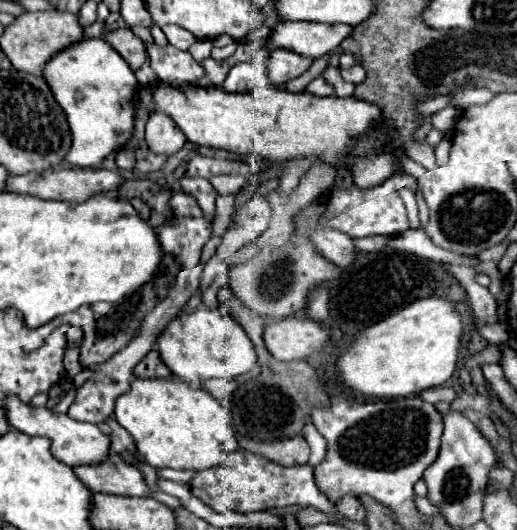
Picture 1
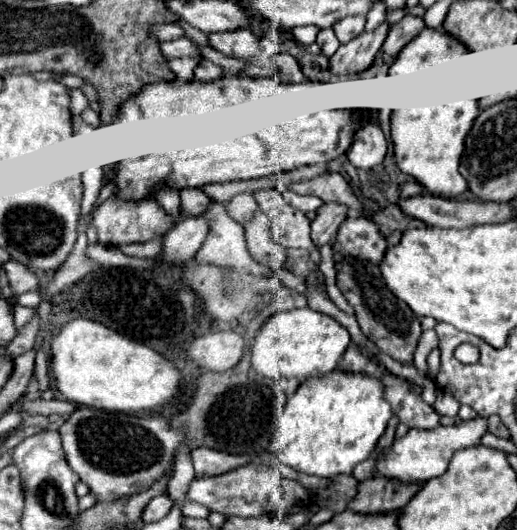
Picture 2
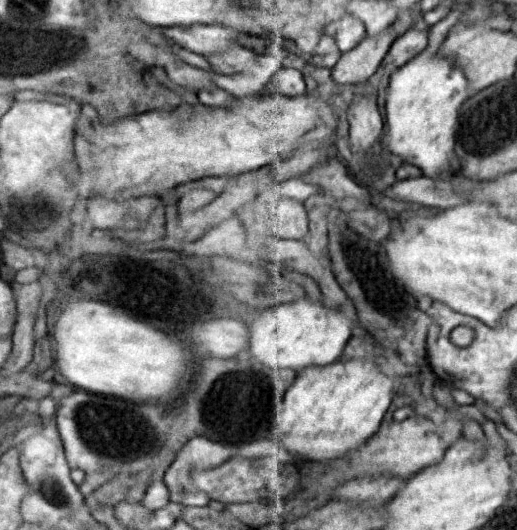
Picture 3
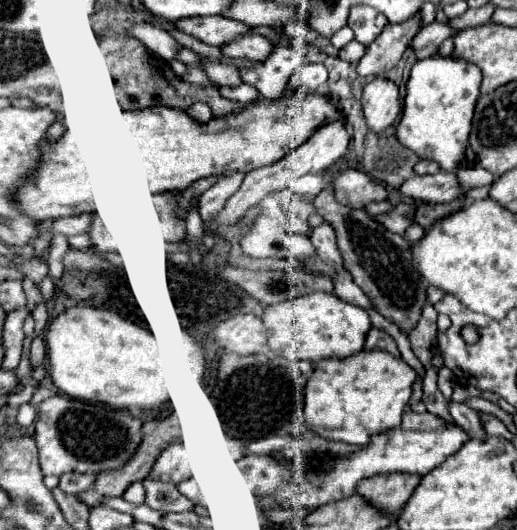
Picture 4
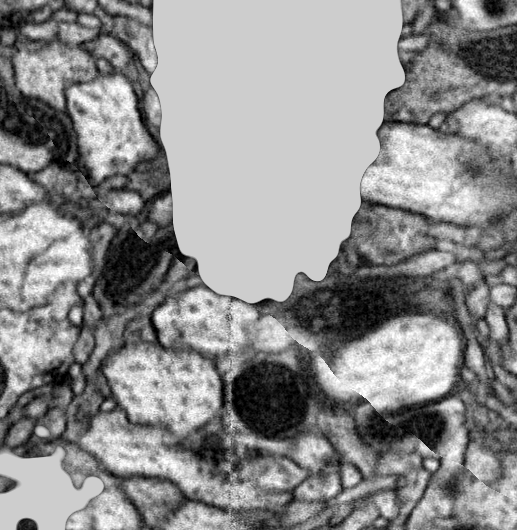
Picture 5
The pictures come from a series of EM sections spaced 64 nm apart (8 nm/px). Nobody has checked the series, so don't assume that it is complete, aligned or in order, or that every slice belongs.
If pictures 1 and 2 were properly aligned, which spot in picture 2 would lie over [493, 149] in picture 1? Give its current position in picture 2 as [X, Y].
[34, 134]

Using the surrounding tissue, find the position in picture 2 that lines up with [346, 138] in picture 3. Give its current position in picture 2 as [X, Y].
[348, 153]

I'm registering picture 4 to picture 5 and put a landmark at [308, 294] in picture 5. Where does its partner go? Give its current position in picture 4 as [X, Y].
[232, 282]

